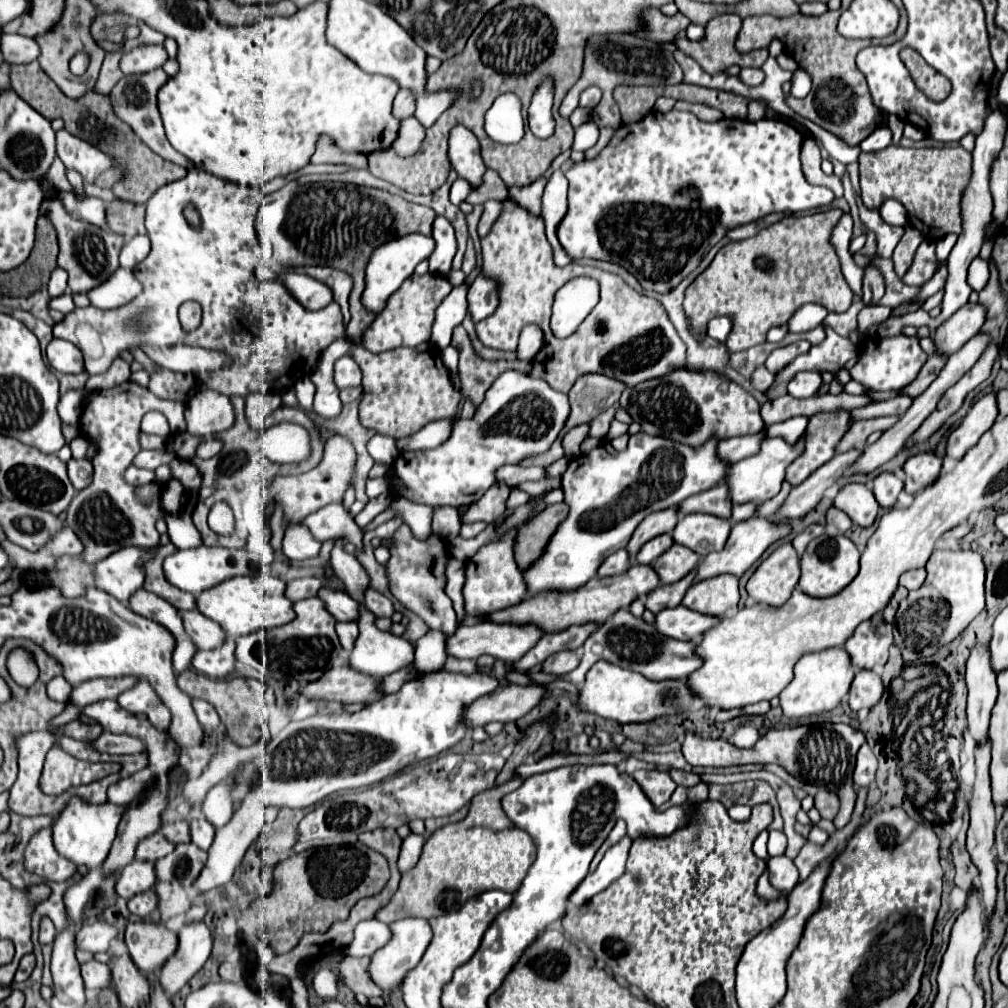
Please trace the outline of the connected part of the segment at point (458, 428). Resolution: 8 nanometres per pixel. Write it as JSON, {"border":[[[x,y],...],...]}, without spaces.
{"border":[[[505,371],[485,393],[483,403],[473,417],[453,419],[451,437],[435,449],[401,453],[395,459],[397,479],[407,487],[407,499],[421,505],[467,507],[479,499],[461,499],[461,495],[483,495],[503,465],[517,465],[521,459],[545,453],[557,439],[567,419],[569,401],[565,393],[555,391],[543,379],[521,371]]]}

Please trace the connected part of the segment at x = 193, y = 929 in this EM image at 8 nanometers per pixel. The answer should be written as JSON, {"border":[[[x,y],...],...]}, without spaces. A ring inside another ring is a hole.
{"border":[[[187,923],[179,931],[179,947],[159,971],[159,983],[175,995],[209,959],[213,937],[205,923]]]}

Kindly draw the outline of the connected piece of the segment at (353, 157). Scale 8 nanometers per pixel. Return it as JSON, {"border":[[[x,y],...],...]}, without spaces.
{"border":[[[321,135],[317,141],[317,149],[311,157],[311,163],[349,163],[357,167],[357,153],[345,153],[341,151],[331,137]]]}

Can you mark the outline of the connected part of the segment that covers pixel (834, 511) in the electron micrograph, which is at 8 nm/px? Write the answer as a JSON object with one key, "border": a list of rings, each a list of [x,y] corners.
{"border":[[[829,507],[827,513],[825,513],[825,519],[827,519],[827,525],[833,527],[837,533],[845,533],[849,527],[851,527],[851,519],[849,515],[845,515],[843,511],[839,511],[837,507]]]}

